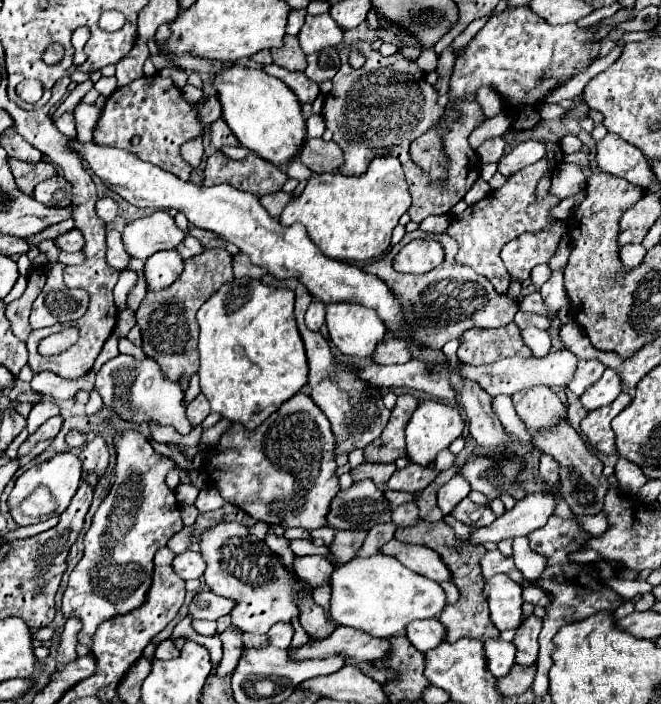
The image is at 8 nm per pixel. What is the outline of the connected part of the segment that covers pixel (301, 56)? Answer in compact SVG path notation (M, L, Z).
M287 35L283 47L273 49L271 55L273 55L273 63L277 63L289 71L303 71L307 65L305 53L301 51L297 37L291 37L291 35Z

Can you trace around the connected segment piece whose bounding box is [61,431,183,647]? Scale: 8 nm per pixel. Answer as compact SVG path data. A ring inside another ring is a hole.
M123 431L117 435L115 449L115 483L99 505L85 535L85 555L69 575L61 607L67 619L77 617L83 623L77 637L87 647L91 647L93 633L101 621L143 605L151 587L153 555L157 549L165 547L173 533L183 529L179 503L165 483L165 475L175 469L175 463L169 457L155 453L151 443L137 431Z

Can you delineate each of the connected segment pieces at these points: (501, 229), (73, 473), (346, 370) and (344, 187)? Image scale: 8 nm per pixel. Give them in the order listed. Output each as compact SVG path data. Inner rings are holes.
M547 157L539 159L537 163L525 167L523 171L513 173L505 185L497 191L491 191L479 203L467 207L461 215L455 215L447 227L447 235L451 235L459 243L459 253L455 257L457 263L475 269L477 273L485 275L497 293L507 293L509 287L509 273L499 257L499 251L505 243L519 237L521 233L539 233L547 225L551 225L549 209L555 207L561 199L555 195L545 195L543 199L535 197L535 189L541 177L549 175L551 167Z
M71 453L55 455L55 457L51 457L51 459L43 461L43 463L37 463L37 465L33 465L33 467L25 469L25 471L23 471L23 473L15 479L15 487L13 487L13 491L11 491L9 499L7 499L9 513L11 513L13 521L15 521L15 523L17 523L20 527L25 527L45 521L51 517L51 515L37 518L31 517L24 514L20 507L21 501L23 501L25 497L29 497L29 495L31 495L31 493L39 487L39 485L45 485L45 487L51 491L51 495L55 497L55 501L57 501L57 509L55 509L53 513L63 513L63 511L67 509L67 505L71 503L71 499L73 499L75 491L79 489L79 481L81 481L81 461L79 461L75 455L71 455Z
M265 275L263 281L267 285L275 285L275 287L289 287L295 291L295 317L297 317L297 327L299 333L303 337L305 349L307 349L307 359L309 359L309 385L311 385L311 399L321 407L321 411L327 415L327 419L331 421L331 429L337 437L337 455L339 453L351 453L355 449L363 449L369 443L373 443L377 437L381 437L385 425L389 423L389 409L383 405L383 395L377 393L377 389L365 385L363 381L359 381L357 377L351 375L351 367L341 365L329 345L327 339L321 333L309 331L305 329L303 323L303 315L309 307L309 303L313 301L311 293L301 285L301 281L297 279L275 279L271 275Z
M377 157L369 163L363 175L323 173L313 175L301 197L291 201L281 213L281 225L303 223L311 241L323 255L341 261L369 261L377 259L391 245L393 229L399 217L411 207L411 195L395 157Z

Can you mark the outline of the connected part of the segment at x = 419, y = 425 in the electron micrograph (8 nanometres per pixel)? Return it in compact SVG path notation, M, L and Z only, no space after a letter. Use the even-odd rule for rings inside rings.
M423 401L415 409L415 413L407 425L407 457L409 457L409 461L417 463L421 467L429 467L441 449L449 447L451 441L461 437L463 429L465 429L465 421L455 407L439 403L439 401Z

